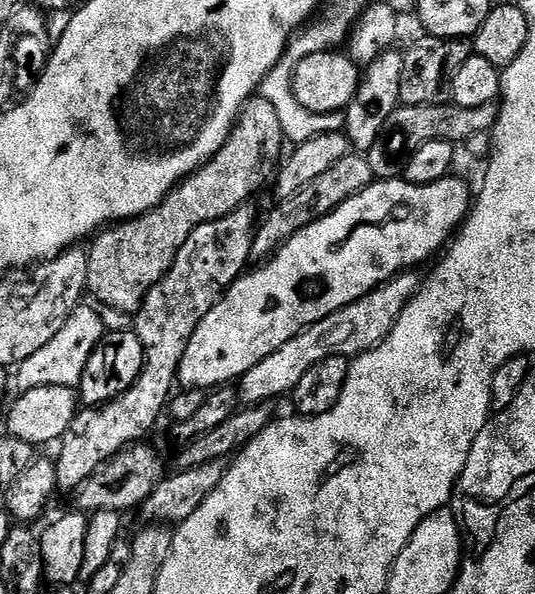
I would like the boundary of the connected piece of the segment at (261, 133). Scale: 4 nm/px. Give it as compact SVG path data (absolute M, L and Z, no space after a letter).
M252 96L240 110L239 119L235 121L235 127L223 147L205 165L200 166L194 174L190 174L178 186L173 187L163 203L153 207L148 214L142 214L139 218L128 218L104 229L90 243L92 246L89 246L87 256L87 290L90 297L92 294L100 302L95 301L100 307L108 306L109 309L115 310L116 315L134 316L141 308L145 296L149 296L149 292L167 275L169 268L175 263L177 252L181 252L181 244L189 240L189 236L198 226L229 216L240 206L250 203L251 197L267 181L267 185L272 181L273 175L281 166L279 157L283 154L283 146L285 147L285 139L281 119L277 117L277 108L273 108L273 104L265 96Z

